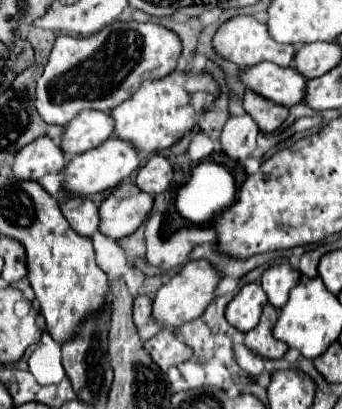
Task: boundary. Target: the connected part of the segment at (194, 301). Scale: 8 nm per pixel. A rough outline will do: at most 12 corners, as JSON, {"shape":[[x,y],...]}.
{"shape":[[188,261],[154,297],[152,319],[180,327],[204,313],[220,273]]}

